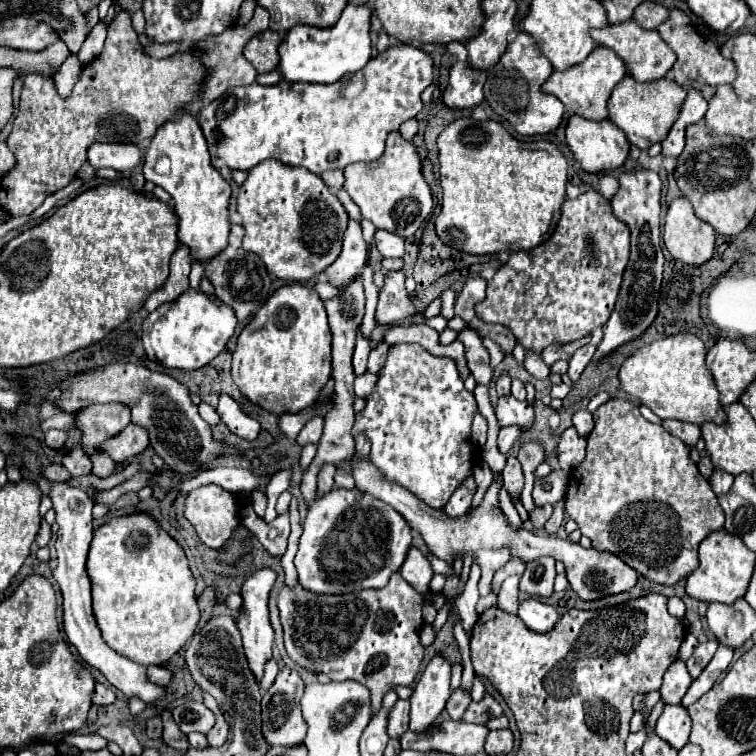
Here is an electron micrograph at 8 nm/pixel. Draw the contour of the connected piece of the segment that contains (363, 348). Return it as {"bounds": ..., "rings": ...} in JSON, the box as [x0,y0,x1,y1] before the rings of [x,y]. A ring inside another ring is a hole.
{"bounds":[352,336,370,376],"rings":[[[358,336],[358,342],[356,342],[356,350],[354,350],[354,358],[352,358],[352,366],[354,366],[354,374],[360,376],[366,372],[366,360],[368,360],[368,354],[370,354],[370,344]]]}

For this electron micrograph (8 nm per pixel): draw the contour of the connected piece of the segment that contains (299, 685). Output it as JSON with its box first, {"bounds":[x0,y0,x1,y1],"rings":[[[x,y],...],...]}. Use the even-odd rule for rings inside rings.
{"bounds":[262,668,306,746],"rings":[[[282,668],[274,684],[262,694],[262,734],[268,746],[298,746],[304,742],[306,722],[300,712],[300,698],[304,692],[304,682],[292,668]]]}

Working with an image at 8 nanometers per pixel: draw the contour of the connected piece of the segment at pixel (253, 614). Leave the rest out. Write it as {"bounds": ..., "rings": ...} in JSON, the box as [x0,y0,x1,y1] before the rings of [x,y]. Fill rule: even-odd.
{"bounds":[238,568,276,682],"rings":[[[264,568],[260,572],[254,572],[244,584],[242,584],[242,598],[244,604],[240,608],[240,616],[238,616],[238,628],[242,632],[242,640],[244,640],[244,652],[246,652],[246,660],[248,666],[256,678],[256,682],[260,682],[260,678],[264,676],[264,664],[272,658],[272,644],[274,644],[274,630],[270,626],[268,620],[268,594],[270,588],[276,580],[276,572],[270,568]]]}

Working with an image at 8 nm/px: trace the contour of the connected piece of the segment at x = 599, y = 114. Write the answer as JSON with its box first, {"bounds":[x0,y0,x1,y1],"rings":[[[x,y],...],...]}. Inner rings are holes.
{"bounds":[542,46,628,120],"rings":[[[598,46],[582,64],[576,64],[568,70],[554,72],[544,84],[542,92],[554,94],[564,106],[568,114],[578,114],[586,120],[604,120],[608,118],[608,108],[606,102],[614,90],[614,86],[628,74],[626,64],[622,62],[620,56],[616,56],[614,50]]]}

